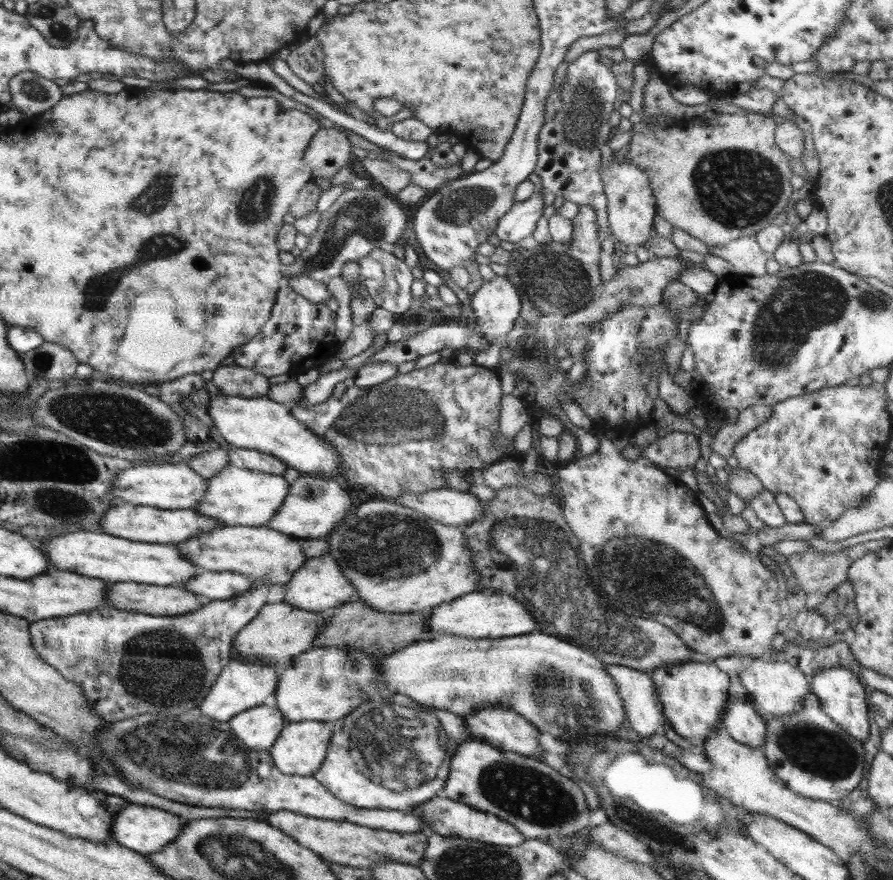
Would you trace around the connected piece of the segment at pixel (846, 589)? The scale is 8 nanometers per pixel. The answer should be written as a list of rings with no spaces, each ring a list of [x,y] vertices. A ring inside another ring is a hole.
[[[848,580],[830,591],[816,608],[824,615],[827,624],[833,624],[835,630],[840,632],[849,628],[852,630],[859,617],[854,603],[853,586]]]

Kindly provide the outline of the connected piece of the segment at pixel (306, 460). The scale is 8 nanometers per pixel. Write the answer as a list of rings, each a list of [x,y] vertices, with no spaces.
[[[217,392],[214,398],[210,395],[207,413],[224,440],[237,448],[249,448],[272,454],[301,474],[318,474],[328,479],[332,479],[332,476],[343,476],[339,452],[321,436],[314,434],[304,423],[294,418],[287,405],[278,403],[268,396],[246,398]]]

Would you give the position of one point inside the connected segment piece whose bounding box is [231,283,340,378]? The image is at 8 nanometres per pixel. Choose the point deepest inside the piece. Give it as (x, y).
(299, 336)

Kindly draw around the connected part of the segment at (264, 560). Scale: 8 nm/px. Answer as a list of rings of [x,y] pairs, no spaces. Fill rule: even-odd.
[[[267,525],[214,527],[207,533],[179,542],[180,556],[189,560],[196,568],[204,571],[232,571],[248,575],[252,580],[264,579],[271,585],[285,586],[292,574],[304,565],[307,558],[301,551],[301,543],[296,537],[282,534]]]

